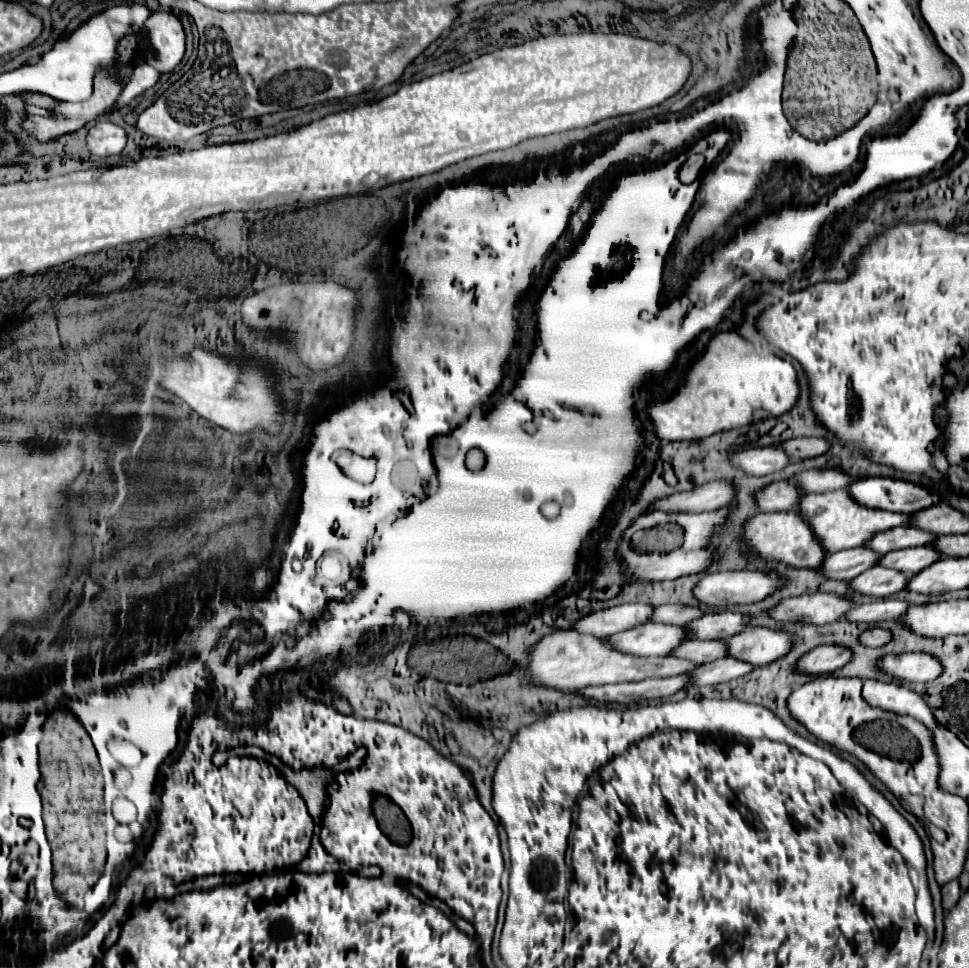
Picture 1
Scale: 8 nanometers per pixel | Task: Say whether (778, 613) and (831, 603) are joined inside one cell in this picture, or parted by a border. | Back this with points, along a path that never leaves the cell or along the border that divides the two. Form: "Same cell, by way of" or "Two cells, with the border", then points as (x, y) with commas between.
Same cell, by way of (805, 609)

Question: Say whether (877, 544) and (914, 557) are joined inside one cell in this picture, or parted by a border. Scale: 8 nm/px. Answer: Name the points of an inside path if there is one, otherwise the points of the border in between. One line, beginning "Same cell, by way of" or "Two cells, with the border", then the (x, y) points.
Two cells, with the border (882, 556), (888, 554), (888, 552), (895, 552), (896, 550), (901, 550), (904, 548), (931, 546)

